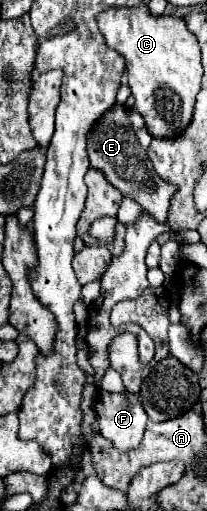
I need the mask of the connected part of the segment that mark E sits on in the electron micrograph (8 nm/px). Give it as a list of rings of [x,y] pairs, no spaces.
[[[114,104],[110,110],[104,112],[104,116],[98,120],[98,124],[94,124],[94,128],[88,134],[86,152],[88,152],[90,168],[100,170],[104,174],[104,178],[122,192],[122,196],[138,202],[158,222],[166,220],[166,212],[170,206],[170,196],[174,192],[174,186],[160,180],[160,176],[154,172],[144,148],[140,146],[140,142],[136,138],[136,132],[128,118],[128,110],[124,106]]]

